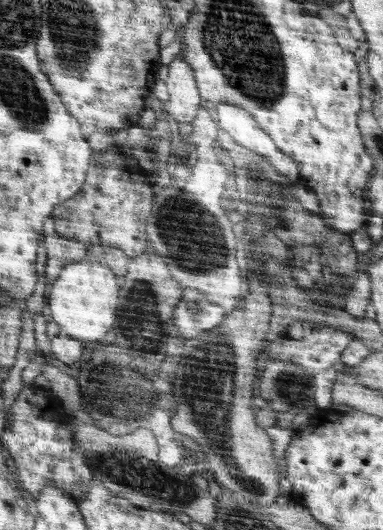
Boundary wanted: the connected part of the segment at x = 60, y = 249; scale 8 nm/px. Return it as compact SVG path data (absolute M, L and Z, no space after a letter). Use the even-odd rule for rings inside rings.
M46 233L43 243L45 243L48 259L45 265L45 279L48 287L59 276L63 267L87 257L86 253L91 252L88 245L55 234Z

